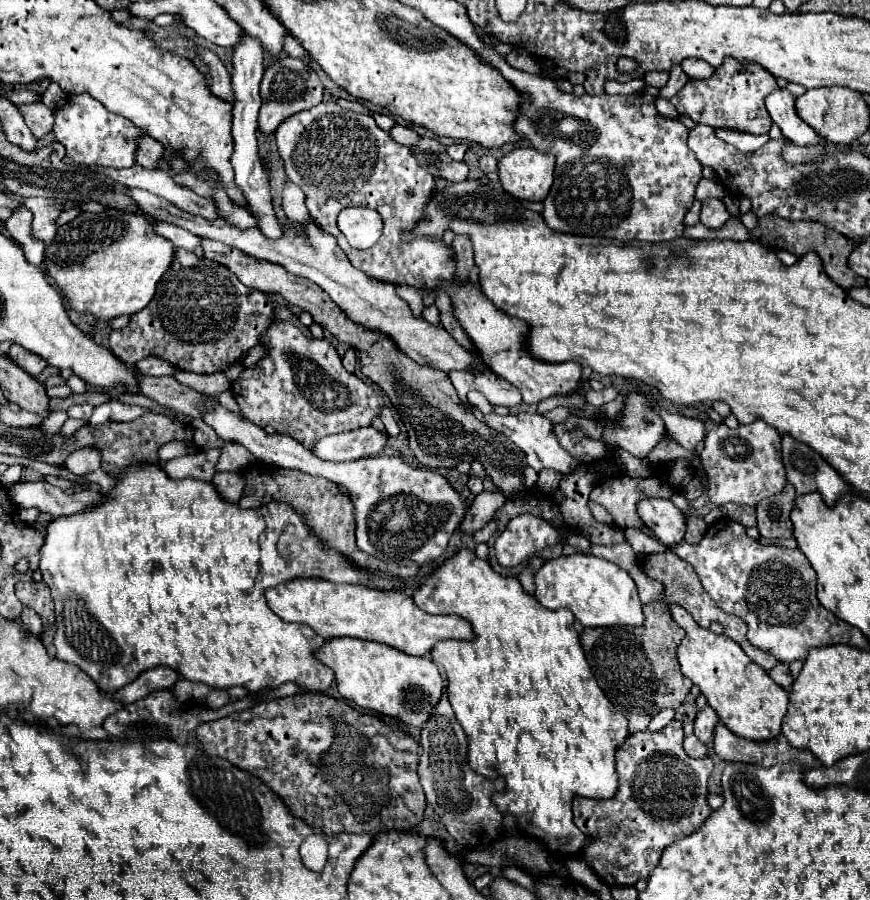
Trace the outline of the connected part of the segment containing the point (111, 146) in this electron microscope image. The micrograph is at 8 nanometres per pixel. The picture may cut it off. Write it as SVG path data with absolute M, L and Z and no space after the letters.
M82 93L82 95L70 95L64 103L64 107L54 111L54 135L56 139L66 147L66 157L74 165L98 165L98 167L134 167L136 159L134 153L138 149L138 139L142 137L142 129L134 127L134 123L128 123L128 119L110 113L102 103L98 103L94 97Z

